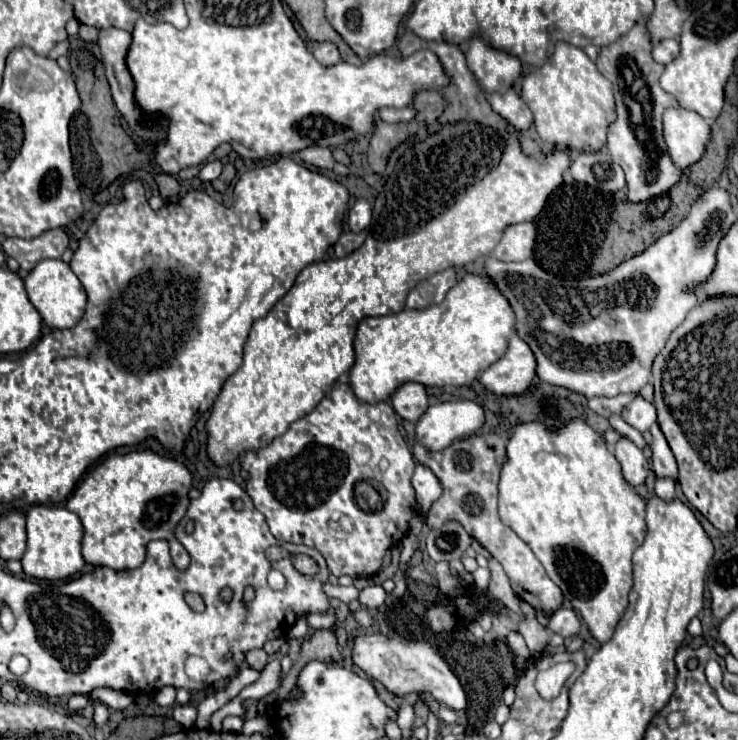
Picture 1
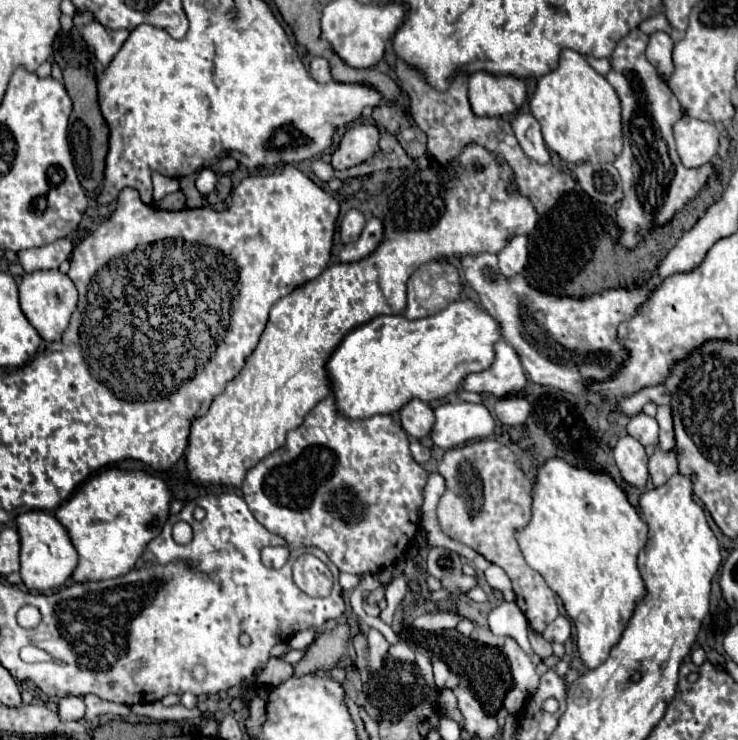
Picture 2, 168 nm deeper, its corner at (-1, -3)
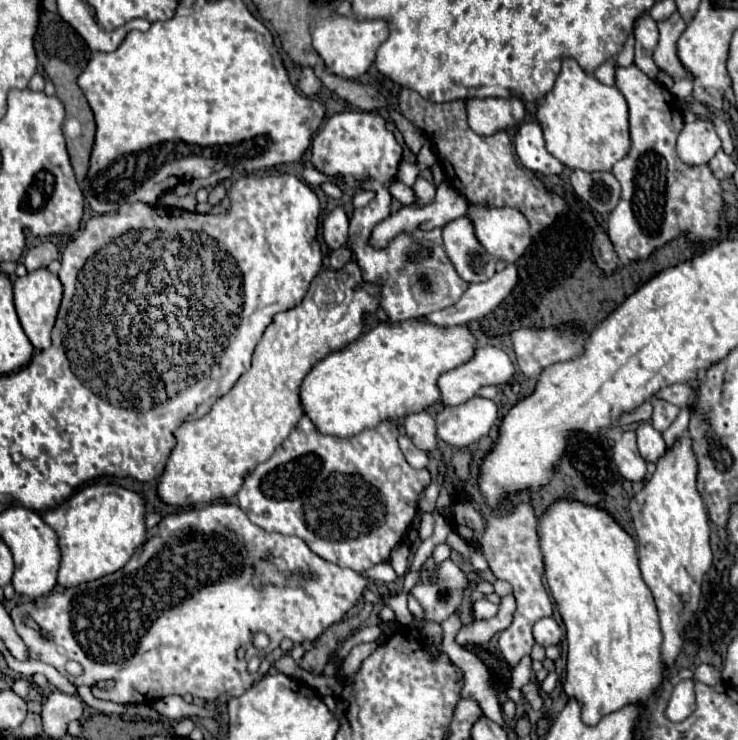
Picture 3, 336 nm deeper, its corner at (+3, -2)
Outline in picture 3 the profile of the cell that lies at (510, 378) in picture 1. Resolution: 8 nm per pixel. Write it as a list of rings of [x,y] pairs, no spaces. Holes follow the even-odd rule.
[[[481,346],[475,350],[475,356],[467,362],[467,364],[461,364],[445,374],[441,374],[439,378],[439,388],[441,388],[441,402],[447,404],[447,406],[455,406],[455,404],[461,404],[461,402],[467,402],[469,398],[473,398],[473,394],[481,388],[481,386],[501,386],[501,384],[507,384],[511,378],[513,378],[513,372],[515,372],[515,366],[511,362],[511,358],[507,356],[505,350],[497,348],[497,346]]]

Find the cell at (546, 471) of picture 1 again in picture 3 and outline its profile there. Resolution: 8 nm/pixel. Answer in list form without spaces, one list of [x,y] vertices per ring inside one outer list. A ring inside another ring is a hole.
[[[567,496],[555,498],[547,506],[547,510],[543,512],[543,516],[539,518],[537,530],[539,530],[539,548],[541,548],[543,562],[545,562],[545,580],[549,584],[551,596],[555,598],[557,610],[559,610],[559,614],[563,618],[565,632],[567,632],[567,646],[569,646],[569,650],[567,650],[565,692],[567,692],[569,698],[577,698],[583,704],[583,722],[585,724],[597,724],[601,716],[605,716],[609,712],[615,712],[615,710],[623,708],[625,704],[649,704],[651,698],[653,698],[653,692],[657,688],[661,688],[661,682],[663,682],[663,662],[661,662],[661,656],[659,656],[663,636],[661,636],[661,630],[659,630],[659,616],[657,616],[657,608],[655,608],[653,596],[651,596],[649,588],[645,586],[645,582],[641,578],[641,572],[639,572],[635,540],[623,530],[623,526],[607,510],[603,510],[599,506],[589,506],[589,504],[581,502],[581,500],[567,498]]]

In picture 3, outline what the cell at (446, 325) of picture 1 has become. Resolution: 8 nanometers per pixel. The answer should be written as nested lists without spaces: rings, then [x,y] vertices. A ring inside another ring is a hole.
[[[415,318],[403,322],[379,322],[343,350],[327,354],[313,366],[301,386],[301,404],[305,414],[313,420],[317,430],[321,430],[321,434],[347,438],[365,428],[377,426],[381,420],[395,420],[411,412],[421,412],[441,400],[441,390],[437,386],[439,376],[475,356],[475,340],[475,334],[467,326],[437,326]]]

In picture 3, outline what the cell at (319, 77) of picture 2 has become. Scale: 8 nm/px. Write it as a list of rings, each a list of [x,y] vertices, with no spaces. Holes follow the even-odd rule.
[[[303,68],[301,78],[299,78],[299,88],[305,96],[315,96],[317,92],[323,90],[323,82],[315,76],[315,72],[311,68]]]

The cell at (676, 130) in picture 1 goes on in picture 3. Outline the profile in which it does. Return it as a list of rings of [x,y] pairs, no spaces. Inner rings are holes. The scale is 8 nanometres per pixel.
[[[697,118],[693,122],[687,122],[677,138],[677,154],[689,166],[707,164],[719,148],[721,140],[711,120]]]

